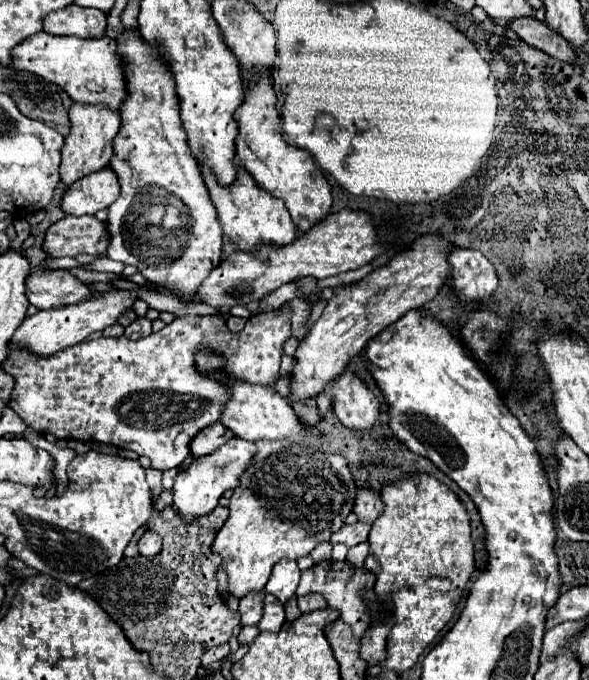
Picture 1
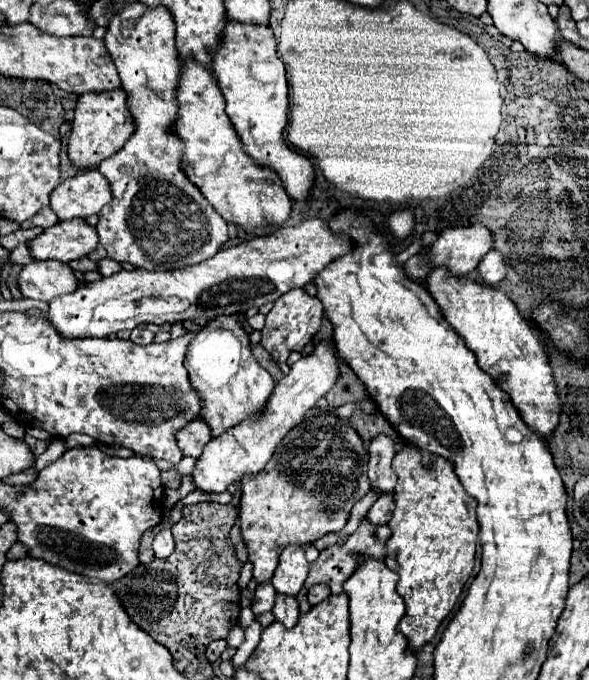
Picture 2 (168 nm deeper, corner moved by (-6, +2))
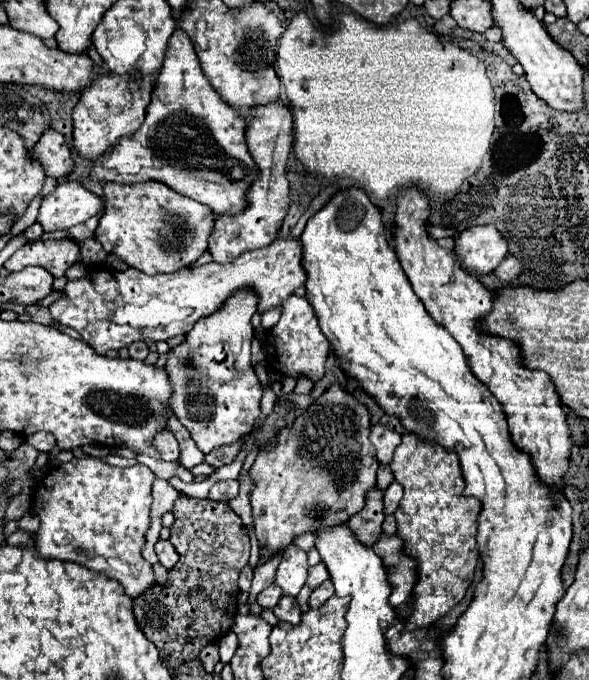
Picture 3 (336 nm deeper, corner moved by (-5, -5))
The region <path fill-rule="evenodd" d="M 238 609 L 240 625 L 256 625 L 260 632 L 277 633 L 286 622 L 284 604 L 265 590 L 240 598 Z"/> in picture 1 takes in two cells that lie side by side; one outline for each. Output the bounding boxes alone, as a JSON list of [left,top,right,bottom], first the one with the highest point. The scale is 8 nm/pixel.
[[238,591,266,625],[256,594,286,633]]

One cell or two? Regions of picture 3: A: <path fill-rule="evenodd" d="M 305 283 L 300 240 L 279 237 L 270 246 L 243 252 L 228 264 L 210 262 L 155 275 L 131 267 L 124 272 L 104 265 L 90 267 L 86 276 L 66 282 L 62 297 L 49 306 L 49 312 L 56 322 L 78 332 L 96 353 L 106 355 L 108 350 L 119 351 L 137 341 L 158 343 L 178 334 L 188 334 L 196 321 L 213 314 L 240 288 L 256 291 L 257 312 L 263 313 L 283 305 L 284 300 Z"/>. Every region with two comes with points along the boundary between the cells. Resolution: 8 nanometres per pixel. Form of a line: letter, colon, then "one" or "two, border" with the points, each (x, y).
A: one

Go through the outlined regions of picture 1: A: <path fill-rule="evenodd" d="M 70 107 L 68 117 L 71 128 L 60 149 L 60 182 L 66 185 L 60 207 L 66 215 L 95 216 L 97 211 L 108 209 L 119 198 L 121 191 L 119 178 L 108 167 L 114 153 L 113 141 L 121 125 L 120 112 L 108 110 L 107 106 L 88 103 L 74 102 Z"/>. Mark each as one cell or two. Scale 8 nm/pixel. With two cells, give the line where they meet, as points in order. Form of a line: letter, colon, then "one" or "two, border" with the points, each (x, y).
A: two, border (107, 167), (105, 166), (90, 172), (66, 187)

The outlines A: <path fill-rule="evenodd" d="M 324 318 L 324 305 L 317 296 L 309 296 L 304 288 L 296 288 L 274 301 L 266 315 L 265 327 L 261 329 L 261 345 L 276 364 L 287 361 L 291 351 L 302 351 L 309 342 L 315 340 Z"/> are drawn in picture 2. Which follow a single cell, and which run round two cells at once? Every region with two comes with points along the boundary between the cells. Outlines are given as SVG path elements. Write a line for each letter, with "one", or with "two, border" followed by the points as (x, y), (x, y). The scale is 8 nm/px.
A: one

